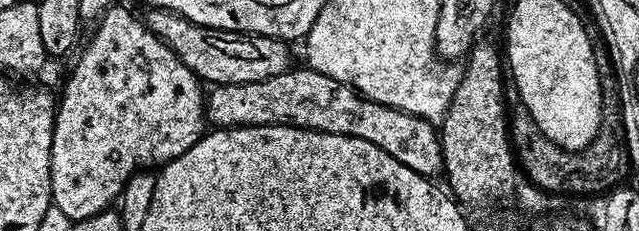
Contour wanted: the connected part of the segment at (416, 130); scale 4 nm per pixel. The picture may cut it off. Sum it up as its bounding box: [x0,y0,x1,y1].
[206,69,444,177]

